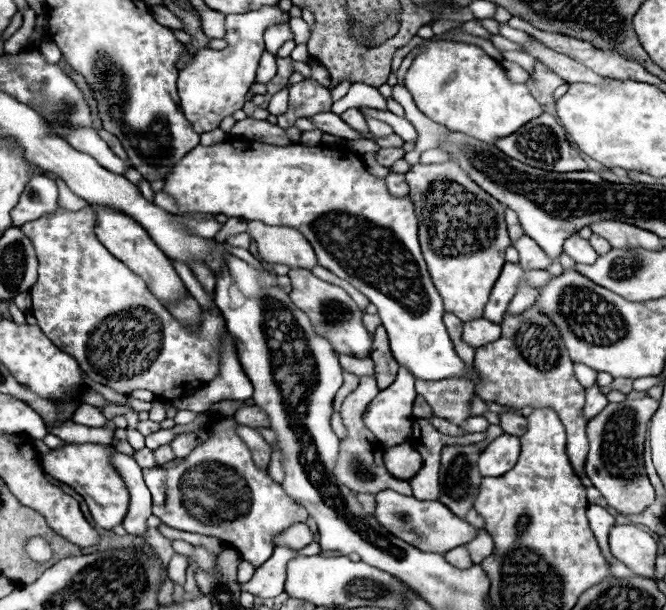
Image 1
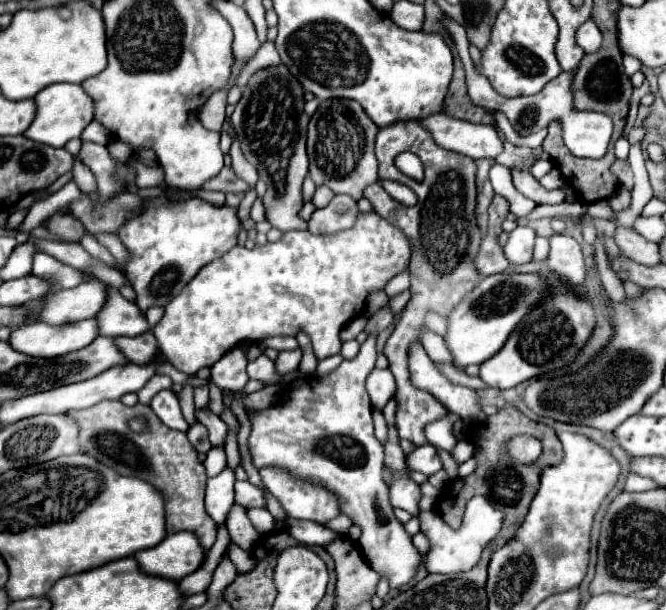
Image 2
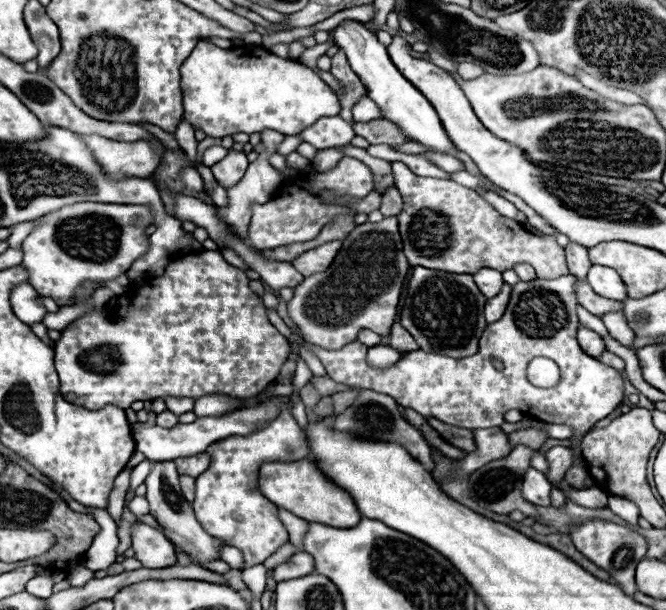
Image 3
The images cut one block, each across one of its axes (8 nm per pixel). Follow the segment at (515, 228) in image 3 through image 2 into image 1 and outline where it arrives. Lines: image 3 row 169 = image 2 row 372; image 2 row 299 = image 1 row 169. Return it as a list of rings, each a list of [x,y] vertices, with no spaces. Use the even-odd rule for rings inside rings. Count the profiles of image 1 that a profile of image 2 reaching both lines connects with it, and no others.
[[[456,162],[418,164],[418,168],[412,168],[412,178],[406,180],[420,224],[418,234],[424,260],[428,264],[432,282],[444,300],[444,310],[458,316],[462,322],[482,318],[490,290],[504,266],[504,250],[510,246],[504,222],[504,206],[492,196],[488,196],[488,192],[484,192]]]

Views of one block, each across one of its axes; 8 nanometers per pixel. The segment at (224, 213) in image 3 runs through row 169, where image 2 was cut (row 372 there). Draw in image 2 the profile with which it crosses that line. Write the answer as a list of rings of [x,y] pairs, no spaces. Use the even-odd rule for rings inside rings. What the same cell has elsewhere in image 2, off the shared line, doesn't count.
[[[260,354],[254,362],[248,364],[248,376],[254,380],[262,380],[264,384],[278,384],[280,382],[280,376],[274,372],[276,372],[274,362],[264,354]]]

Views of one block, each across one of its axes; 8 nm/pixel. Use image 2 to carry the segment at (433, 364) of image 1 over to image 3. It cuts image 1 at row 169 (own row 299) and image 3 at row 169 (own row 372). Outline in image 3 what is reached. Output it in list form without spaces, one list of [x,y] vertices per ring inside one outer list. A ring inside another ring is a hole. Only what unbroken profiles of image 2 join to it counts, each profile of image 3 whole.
[[[188,166],[180,176],[182,176],[188,190],[194,190],[194,192],[204,190],[204,182],[202,182],[202,178],[200,178],[200,174],[198,174],[198,170],[194,166]]]

